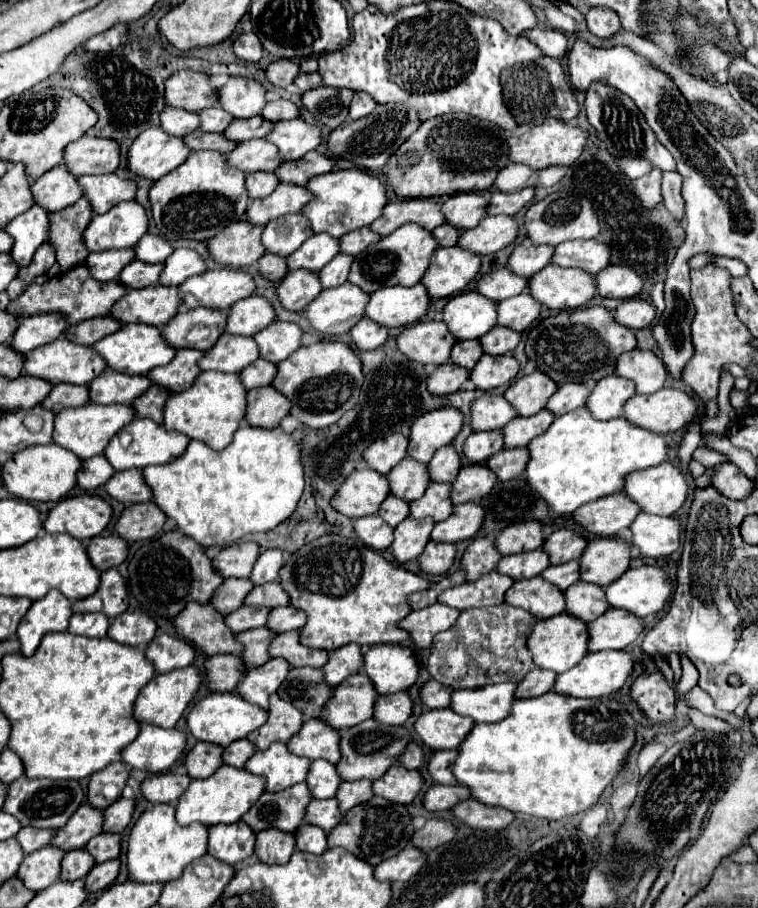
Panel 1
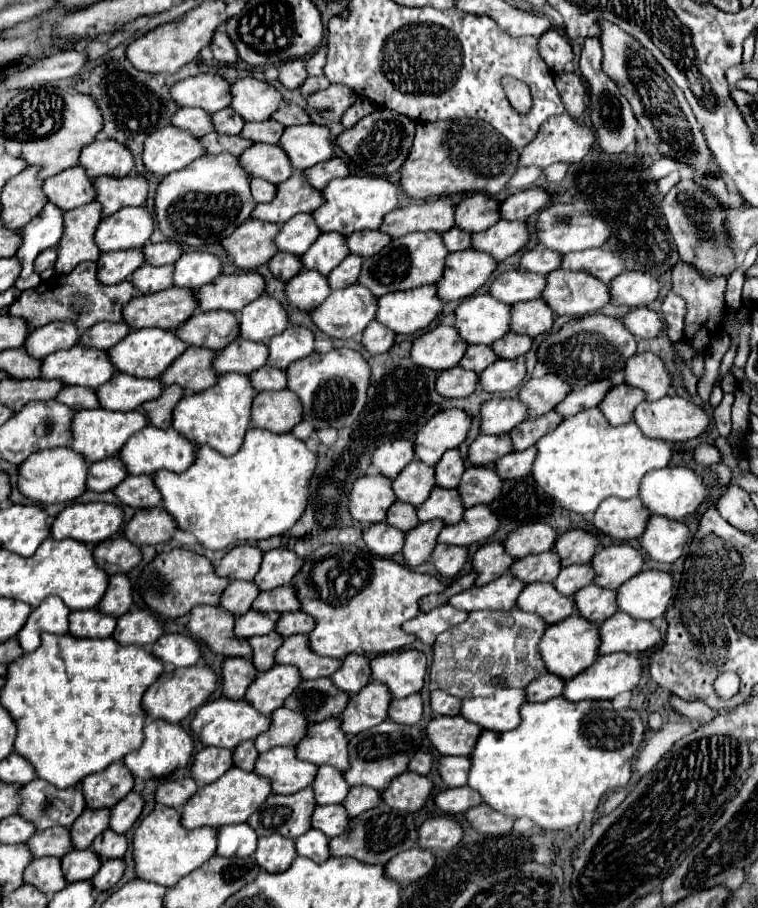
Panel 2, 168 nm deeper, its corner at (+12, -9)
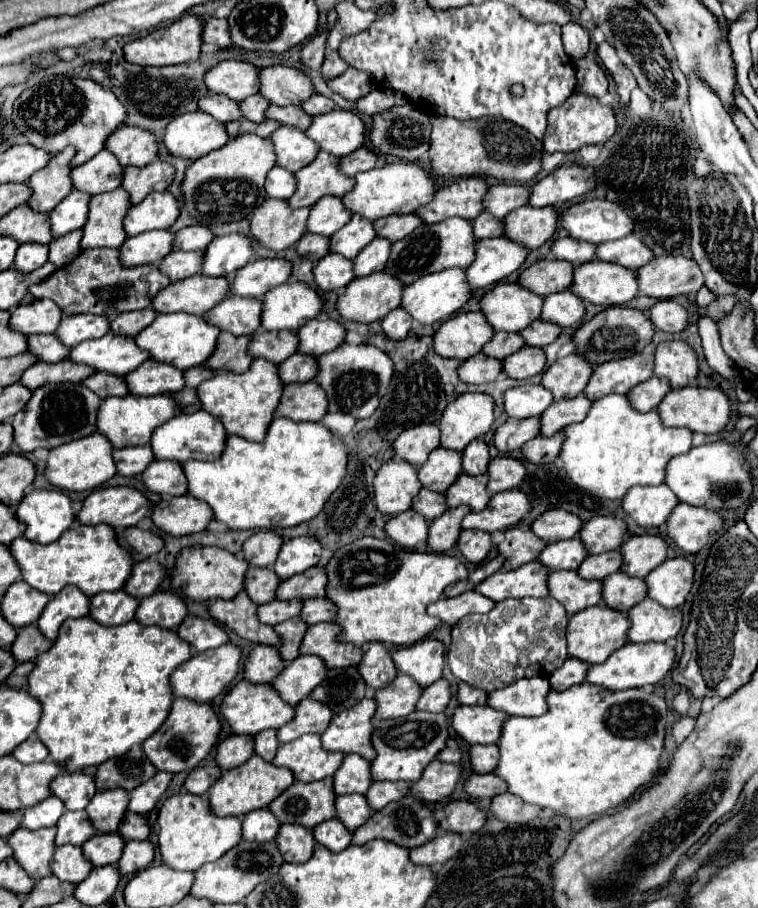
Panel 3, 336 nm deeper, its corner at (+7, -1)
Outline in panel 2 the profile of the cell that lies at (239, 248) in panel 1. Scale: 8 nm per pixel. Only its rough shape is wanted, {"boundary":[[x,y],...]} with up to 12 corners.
{"boundary":[[249,218],[221,240],[241,270],[277,254],[277,224]]}

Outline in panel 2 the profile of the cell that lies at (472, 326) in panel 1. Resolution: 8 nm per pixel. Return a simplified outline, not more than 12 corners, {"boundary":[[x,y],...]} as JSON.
{"boundary":[[489,294],[463,300],[455,328],[467,344],[509,332],[511,306]]}

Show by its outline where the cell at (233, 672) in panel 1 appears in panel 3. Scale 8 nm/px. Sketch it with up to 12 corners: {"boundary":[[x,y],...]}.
{"boundary":[[258,644],[244,678],[272,682],[286,662],[276,646]]}

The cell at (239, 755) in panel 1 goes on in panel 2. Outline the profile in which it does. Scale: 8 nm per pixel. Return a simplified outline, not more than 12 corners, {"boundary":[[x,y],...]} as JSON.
{"boundary":[[253,740],[233,750],[233,766],[253,770],[257,750]]}

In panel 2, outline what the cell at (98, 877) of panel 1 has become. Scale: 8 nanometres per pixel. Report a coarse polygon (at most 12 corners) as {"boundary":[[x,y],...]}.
{"boundary":[[123,860],[103,862],[91,878],[97,892],[113,888],[123,876]]}

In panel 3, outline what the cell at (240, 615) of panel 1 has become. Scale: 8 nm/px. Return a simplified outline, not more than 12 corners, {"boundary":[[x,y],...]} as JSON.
{"boundary":[[272,600],[258,608],[260,622],[276,626],[298,618],[302,600]]}

